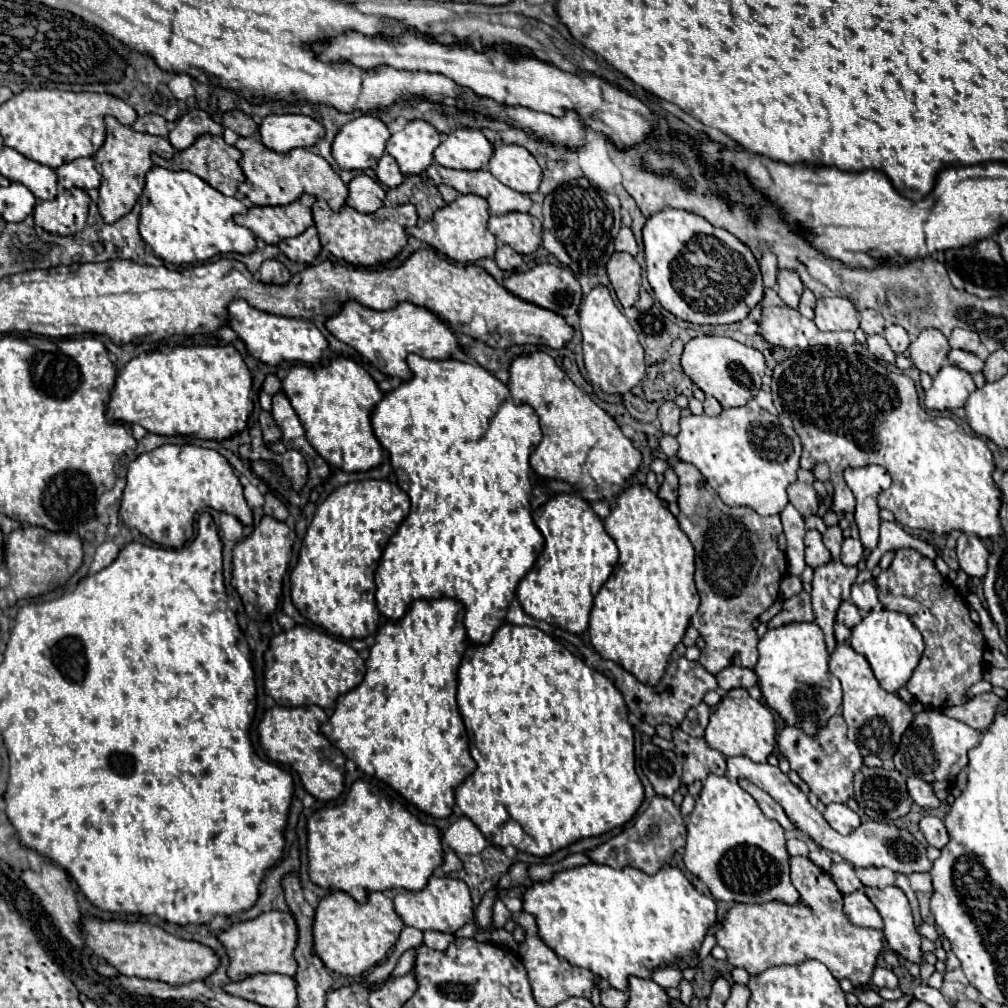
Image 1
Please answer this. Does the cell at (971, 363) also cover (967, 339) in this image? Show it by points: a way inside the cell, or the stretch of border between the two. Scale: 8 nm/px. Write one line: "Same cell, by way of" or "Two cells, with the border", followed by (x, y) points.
Two cells, with the border (951, 349), (960, 349), (966, 350), (966, 352), (974, 352), (974, 354), (976, 354), (981, 360), (983, 360), (983, 362), (985, 362)

